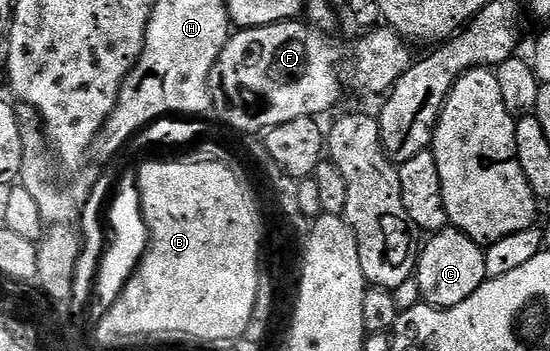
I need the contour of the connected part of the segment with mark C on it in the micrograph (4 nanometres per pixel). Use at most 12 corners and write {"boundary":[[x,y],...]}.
{"boundary":[[447,227],[416,257],[425,304],[451,309],[487,281],[483,246]]}

